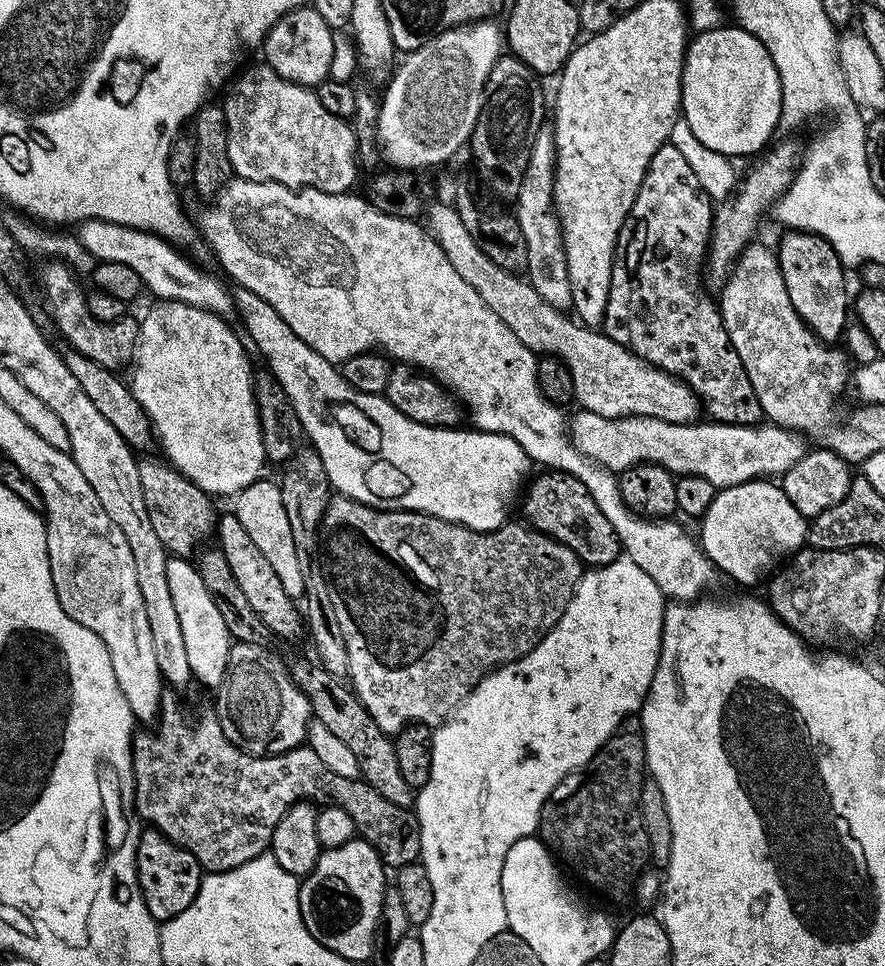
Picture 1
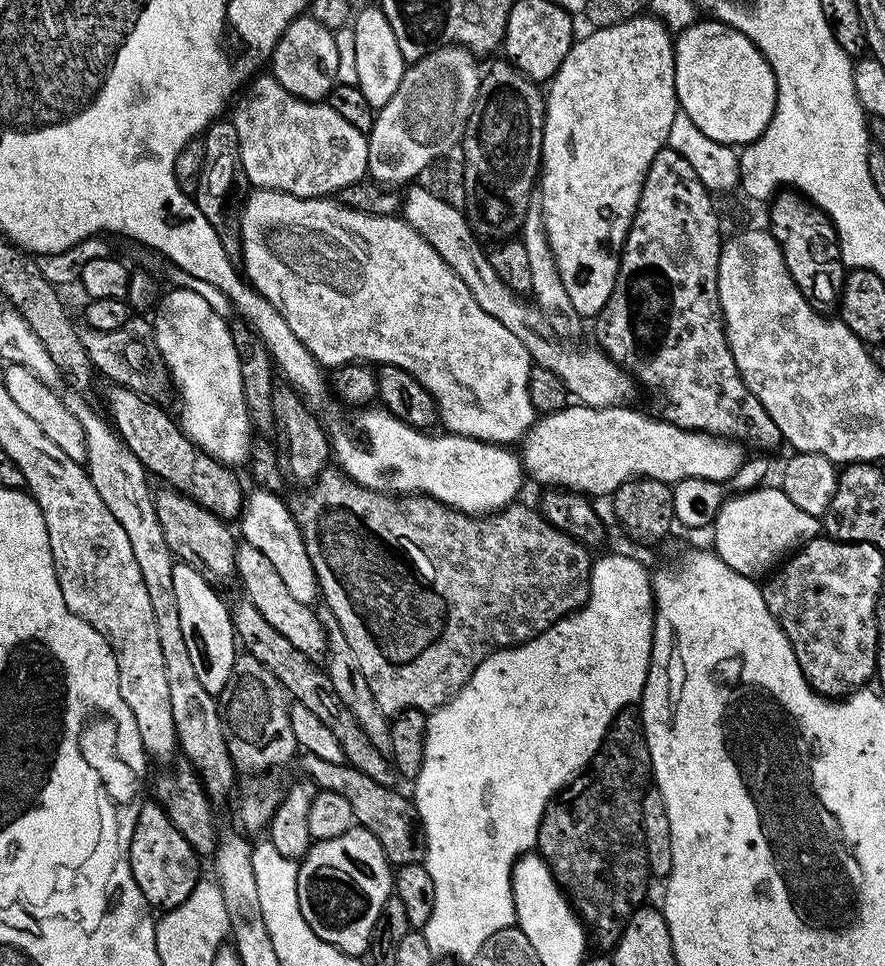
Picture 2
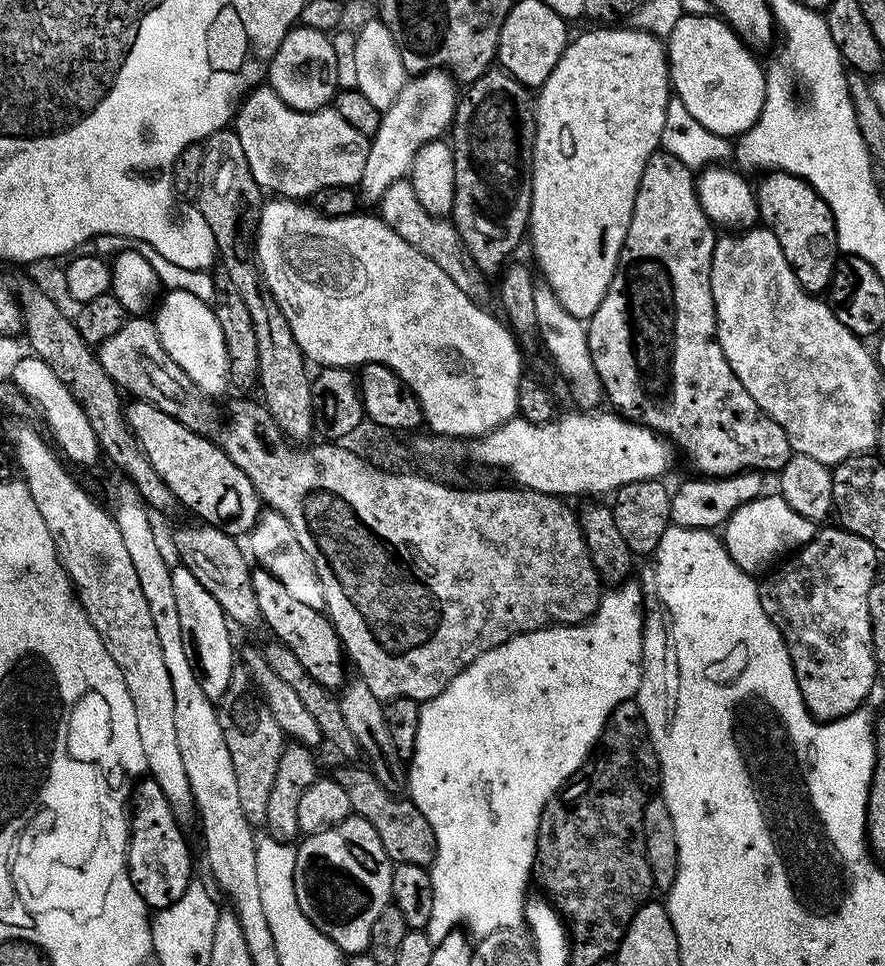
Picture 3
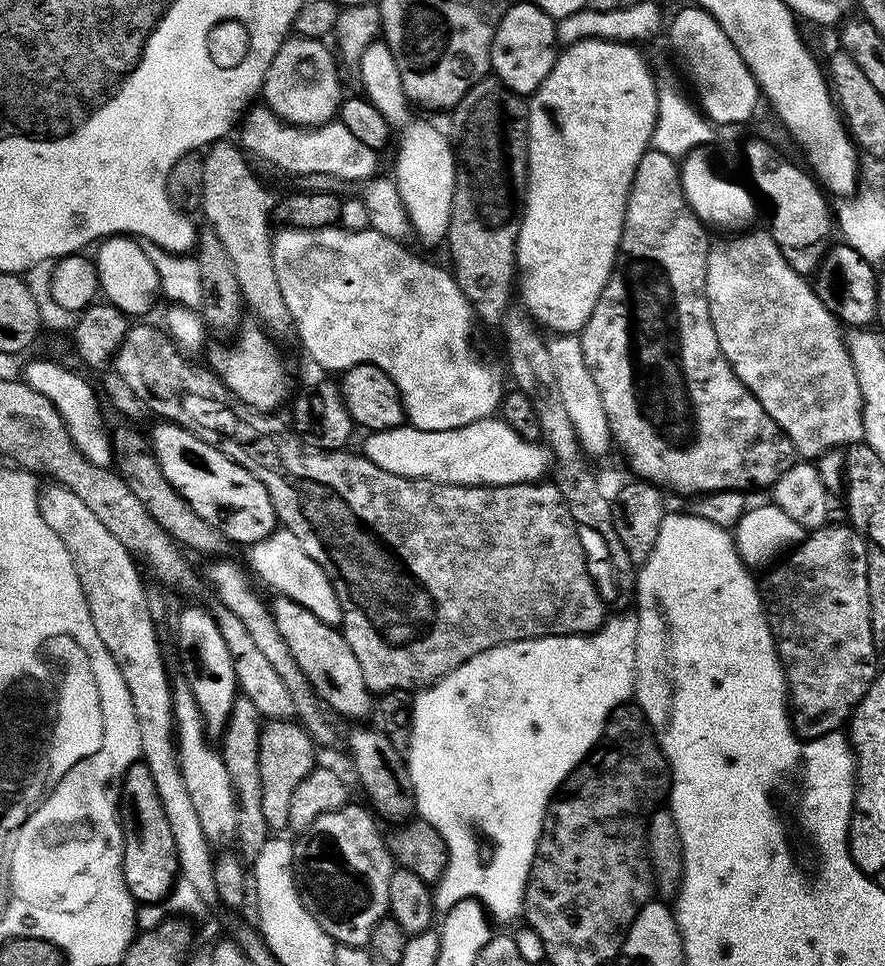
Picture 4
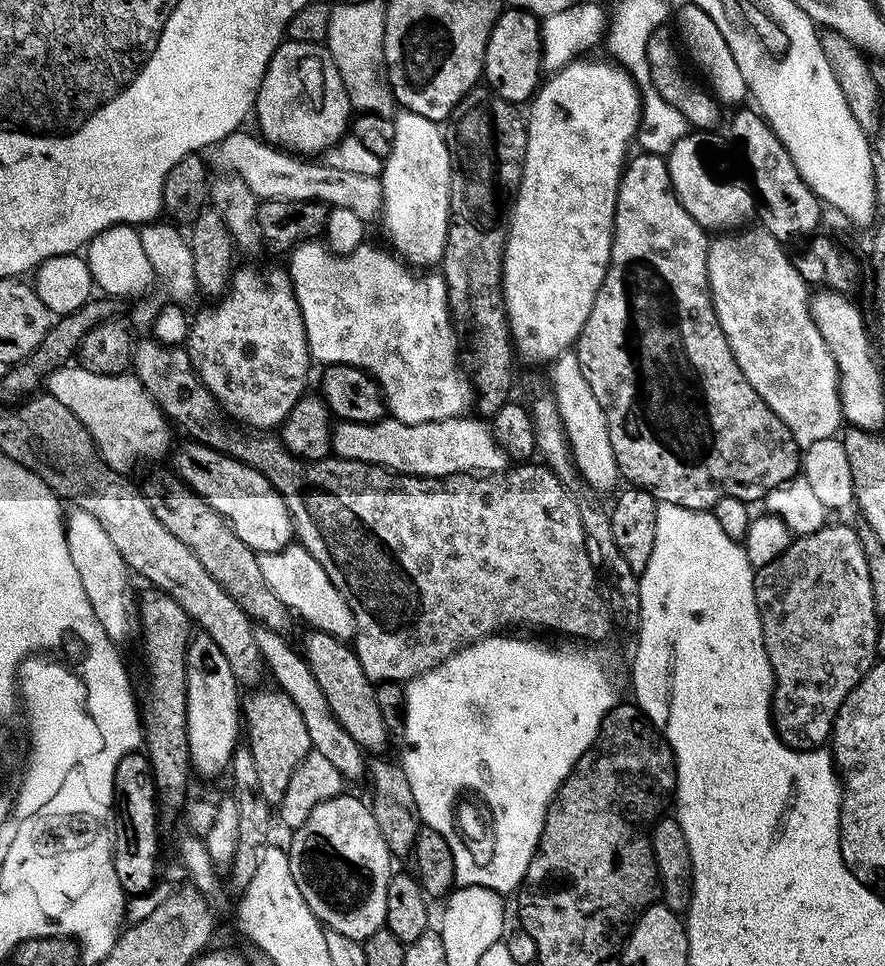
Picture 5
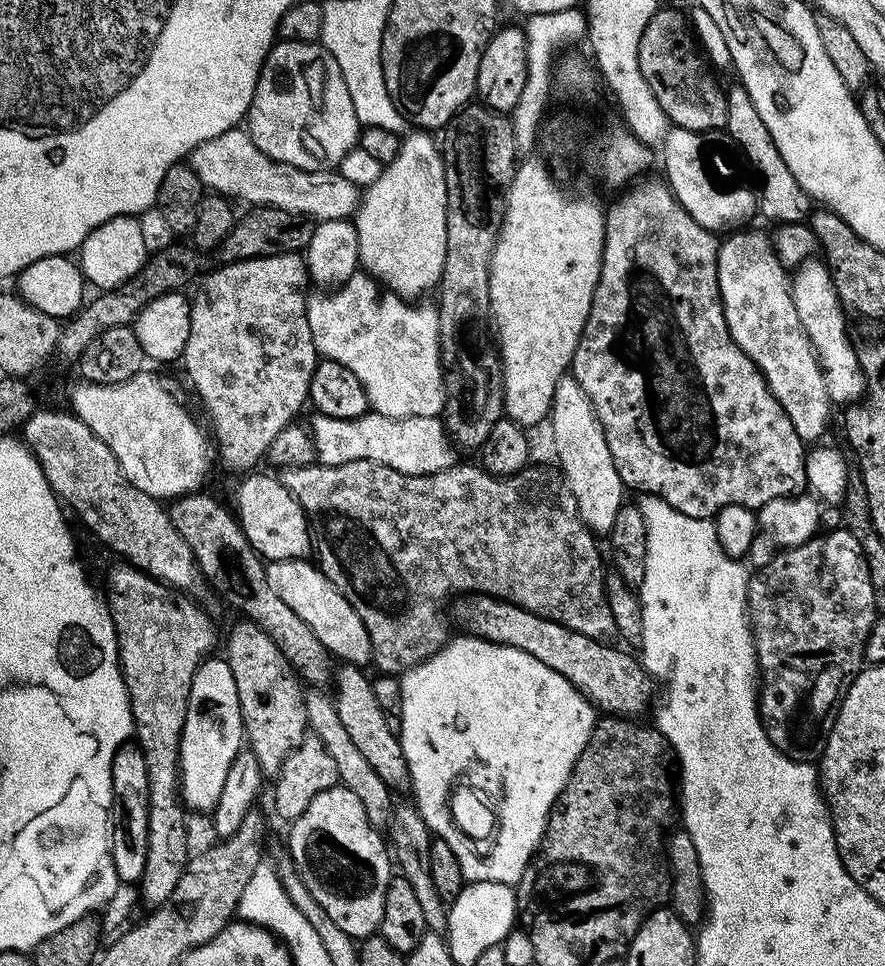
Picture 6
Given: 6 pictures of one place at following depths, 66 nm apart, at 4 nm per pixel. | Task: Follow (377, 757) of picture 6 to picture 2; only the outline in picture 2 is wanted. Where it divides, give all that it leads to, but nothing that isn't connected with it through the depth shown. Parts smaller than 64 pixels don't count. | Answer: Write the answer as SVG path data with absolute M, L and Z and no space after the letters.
M243 542L237 543L235 579L238 584L240 580L244 587L243 595L250 602L254 602L254 606L258 606L262 618L266 618L266 622L270 622L270 626L274 626L274 630L285 636L297 650L302 650L302 654L314 661L319 661L327 653L328 639L322 622L318 622L316 617L316 608L298 602L298 598L291 596L290 590L286 590L286 585L282 582L282 577L278 575L278 569L267 560L262 550Z

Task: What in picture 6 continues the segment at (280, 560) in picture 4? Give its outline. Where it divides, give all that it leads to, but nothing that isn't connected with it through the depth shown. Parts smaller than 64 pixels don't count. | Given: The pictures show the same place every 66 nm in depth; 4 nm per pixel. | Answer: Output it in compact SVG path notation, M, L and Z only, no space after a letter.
M307 559L282 560L267 565L268 584L314 630L318 642L326 646L337 661L345 664L364 666L372 660L372 643L370 634L366 634L366 626L362 626L362 618L358 618L358 610L350 606L343 592L326 578L315 563L307 564Z

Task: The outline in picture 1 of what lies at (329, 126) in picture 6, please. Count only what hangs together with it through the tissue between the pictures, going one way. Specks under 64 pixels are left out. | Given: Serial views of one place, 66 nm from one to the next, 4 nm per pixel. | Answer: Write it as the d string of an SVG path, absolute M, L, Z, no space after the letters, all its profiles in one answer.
M310 6L296 8L281 18L266 34L262 45L263 59L282 78L305 88L315 89L331 74L334 59L334 29L326 26L326 21Z

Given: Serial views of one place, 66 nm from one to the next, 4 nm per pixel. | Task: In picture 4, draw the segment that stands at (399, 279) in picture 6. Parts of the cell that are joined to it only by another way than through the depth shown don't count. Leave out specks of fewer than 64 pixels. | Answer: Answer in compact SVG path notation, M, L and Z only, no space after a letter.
M382 40L371 43L362 52L362 58L356 62L356 68L360 74L360 82L364 89L365 97L381 111L388 124L400 130L404 127L404 133L400 136L400 144L396 154L396 164L394 166L393 179L399 187L399 196L403 200L404 209L407 210L408 218L412 223L415 235L419 235L428 242L440 241L447 235L449 226L449 216L453 208L453 192L456 185L456 161L452 150L451 139L435 128L432 124L427 124L424 120L410 122L410 101L402 88L402 78L399 77L398 64L394 56L390 53L388 44Z

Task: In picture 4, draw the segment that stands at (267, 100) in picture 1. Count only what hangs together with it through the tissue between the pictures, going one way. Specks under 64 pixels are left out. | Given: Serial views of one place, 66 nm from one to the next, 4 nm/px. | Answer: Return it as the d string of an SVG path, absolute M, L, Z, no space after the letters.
M266 106L256 107L249 107L245 111L238 128L239 143L254 158L256 156L276 166L278 171L285 172L288 176L335 176L340 182L367 182L377 175L377 149L365 146L359 138L354 138L354 134L350 134L344 124L329 122L314 128L301 128L294 124L285 124Z

